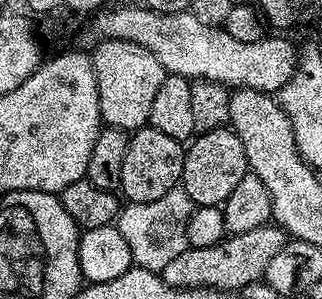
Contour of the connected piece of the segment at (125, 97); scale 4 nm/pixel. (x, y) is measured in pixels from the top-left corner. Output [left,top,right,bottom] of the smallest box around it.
[91,40,166,132]

